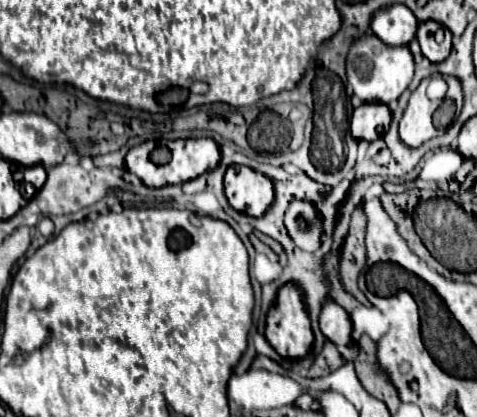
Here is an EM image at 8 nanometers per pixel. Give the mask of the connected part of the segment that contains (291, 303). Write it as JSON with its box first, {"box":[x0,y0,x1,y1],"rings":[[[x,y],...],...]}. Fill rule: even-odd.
{"box":[265,284,313,360],"rings":[[[285,284],[279,290],[277,300],[267,314],[265,338],[271,348],[287,360],[297,360],[311,352],[313,330],[301,290],[295,284]]]}

